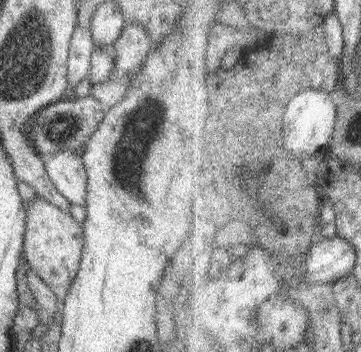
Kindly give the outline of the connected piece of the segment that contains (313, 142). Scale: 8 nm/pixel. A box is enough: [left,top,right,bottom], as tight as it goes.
[286,89,340,155]

